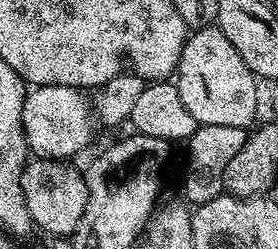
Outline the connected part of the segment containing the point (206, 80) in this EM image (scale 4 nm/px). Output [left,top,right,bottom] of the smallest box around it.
[176,25,259,128]

